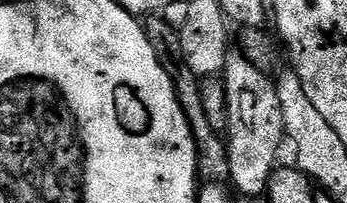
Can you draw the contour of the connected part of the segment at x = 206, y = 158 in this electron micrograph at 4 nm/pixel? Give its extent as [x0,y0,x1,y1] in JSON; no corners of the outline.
[143,16,230,184]

